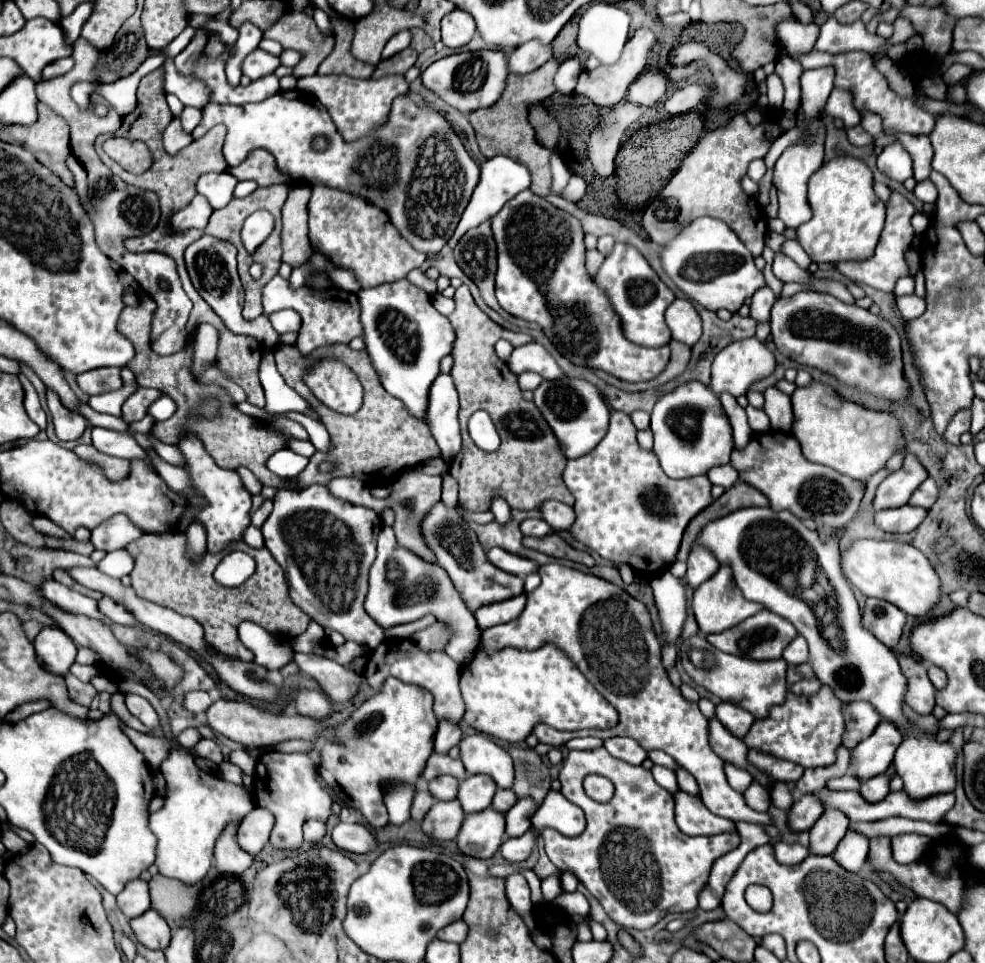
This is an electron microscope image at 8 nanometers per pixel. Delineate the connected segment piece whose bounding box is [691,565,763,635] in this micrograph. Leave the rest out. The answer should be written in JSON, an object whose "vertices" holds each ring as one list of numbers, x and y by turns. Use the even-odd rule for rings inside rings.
{"vertices":[[723,565,709,581,705,581,703,585,699,585,693,593,693,601,691,601,691,609,693,609,693,615,695,615,695,621,699,625,699,631,703,635,711,635,711,633,721,633,741,621,745,621,747,617,751,617,753,613,761,611,763,605,757,605,757,603,751,603,751,601,745,601,739,593,737,593,737,587,733,585,733,577,729,573,729,567]]}

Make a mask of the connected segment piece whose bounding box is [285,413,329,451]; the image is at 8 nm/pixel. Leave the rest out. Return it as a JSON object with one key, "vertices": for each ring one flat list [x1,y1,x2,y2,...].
{"vertices":[[285,413,285,415,295,419,295,421,299,421,307,429,309,441,315,445,315,449,319,449,319,451,327,451,329,449,329,433,319,421,311,419,307,415,301,415,301,413]]}

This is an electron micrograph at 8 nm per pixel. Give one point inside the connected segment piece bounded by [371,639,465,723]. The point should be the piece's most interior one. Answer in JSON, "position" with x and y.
{"position":[437,672]}

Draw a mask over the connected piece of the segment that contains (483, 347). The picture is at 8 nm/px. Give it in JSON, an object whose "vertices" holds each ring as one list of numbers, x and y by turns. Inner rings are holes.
{"vertices":[[467,285,455,291,455,311,449,315,449,323,455,329,455,343,451,349,453,369,451,377,459,395,459,422,461,426,462,448,450,465,449,473,459,486,458,506,465,511,487,511,491,497,501,495,511,509,539,509,545,499,557,499,561,503,573,505,573,495,563,481,565,459,557,453,557,439,537,407,523,399,517,385,517,375,513,375,497,355,495,343,507,339,511,345,523,345,535,341,527,333,513,333,491,321,473,301],[475,409,483,409,491,415,501,445,493,453,485,453,469,437,467,422]]}

